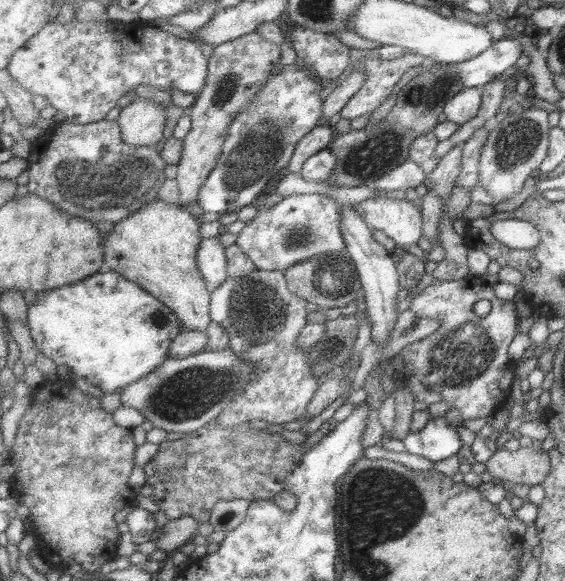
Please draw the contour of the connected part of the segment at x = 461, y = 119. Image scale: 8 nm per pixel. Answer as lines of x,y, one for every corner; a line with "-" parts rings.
462,88
444,104
443,113
446,121
460,125
475,116
480,104
482,104
481,88

